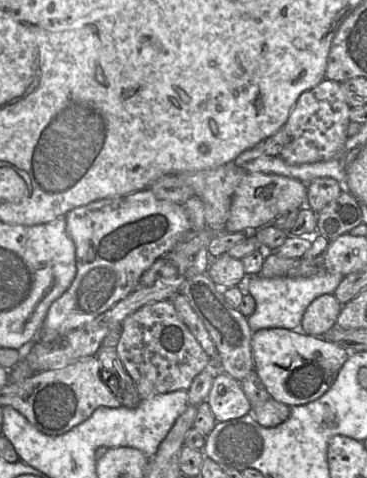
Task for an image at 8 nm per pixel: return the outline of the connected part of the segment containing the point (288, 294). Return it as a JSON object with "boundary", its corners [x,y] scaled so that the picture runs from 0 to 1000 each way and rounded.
{"boundary":[[[883,563],[847,579],[678,579],[651,598],[659,598],[665,611],[681,613],[698,630],[692,655],[673,665],[684,692],[692,697],[730,686],[817,688],[823,663],[845,634],[875,617],[910,615],[935,582],[937,575],[902,573]]]}

